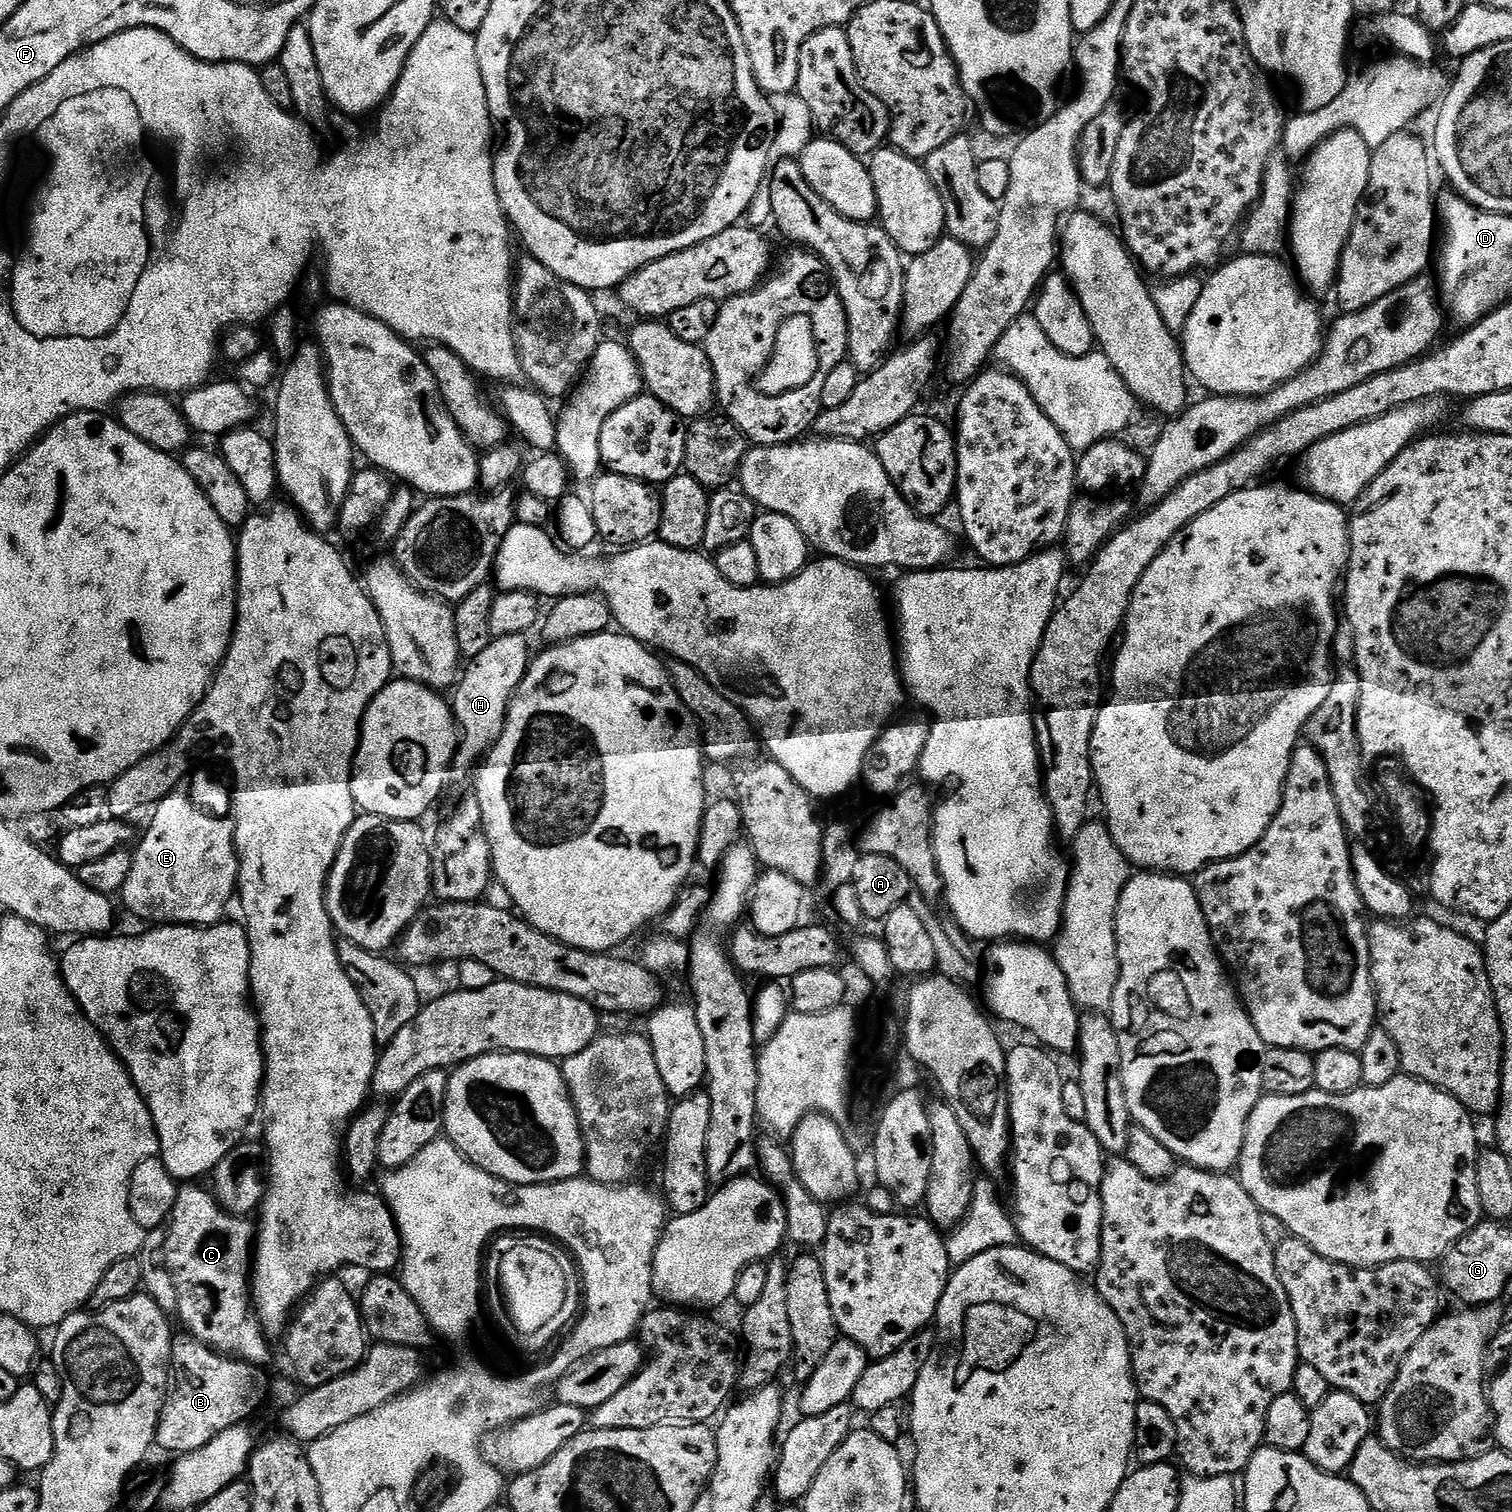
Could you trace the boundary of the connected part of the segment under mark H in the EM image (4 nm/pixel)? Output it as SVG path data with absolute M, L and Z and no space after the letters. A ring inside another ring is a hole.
M527 635L497 636L492 639L490 646L486 646L486 650L482 650L482 654L471 657L469 664L472 665L468 669L463 669L454 688L456 697L451 697L450 700L456 727L459 729L455 771L471 773L488 755L492 745L502 734L512 697L520 687L522 678L528 673L528 639Z

